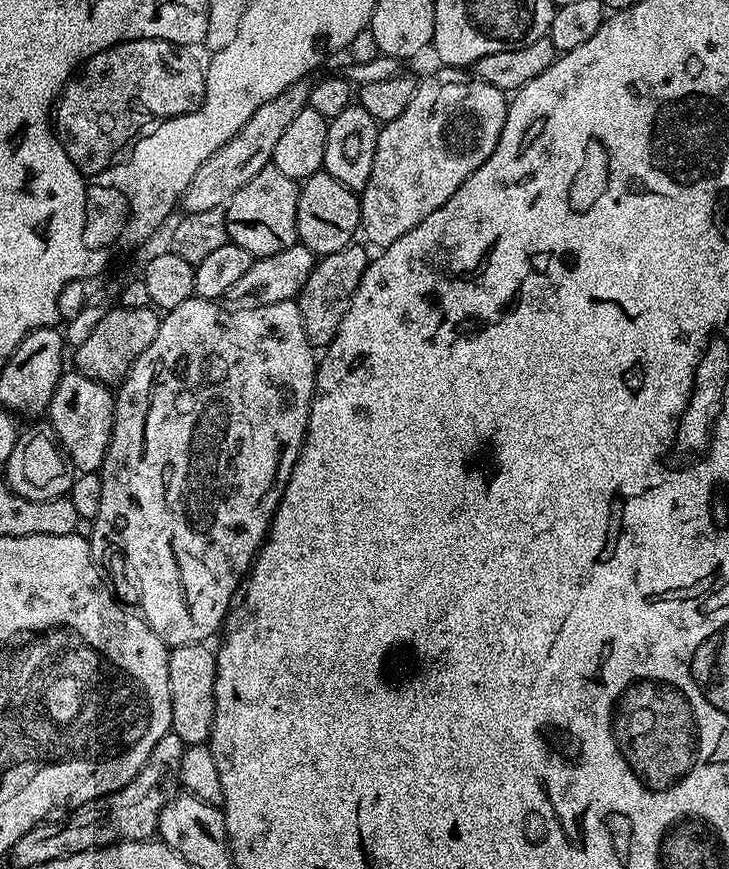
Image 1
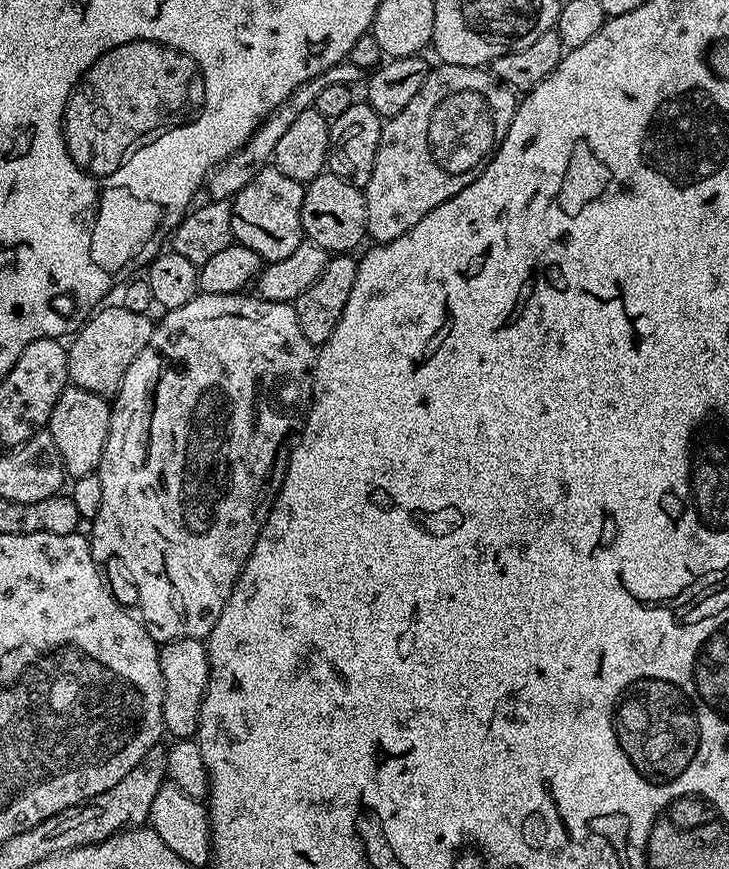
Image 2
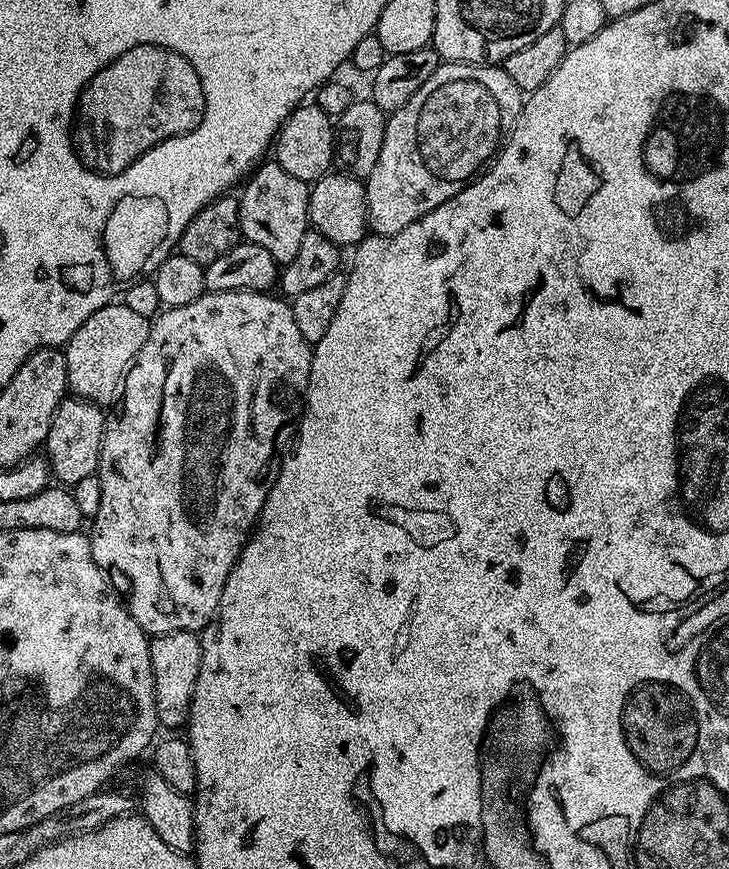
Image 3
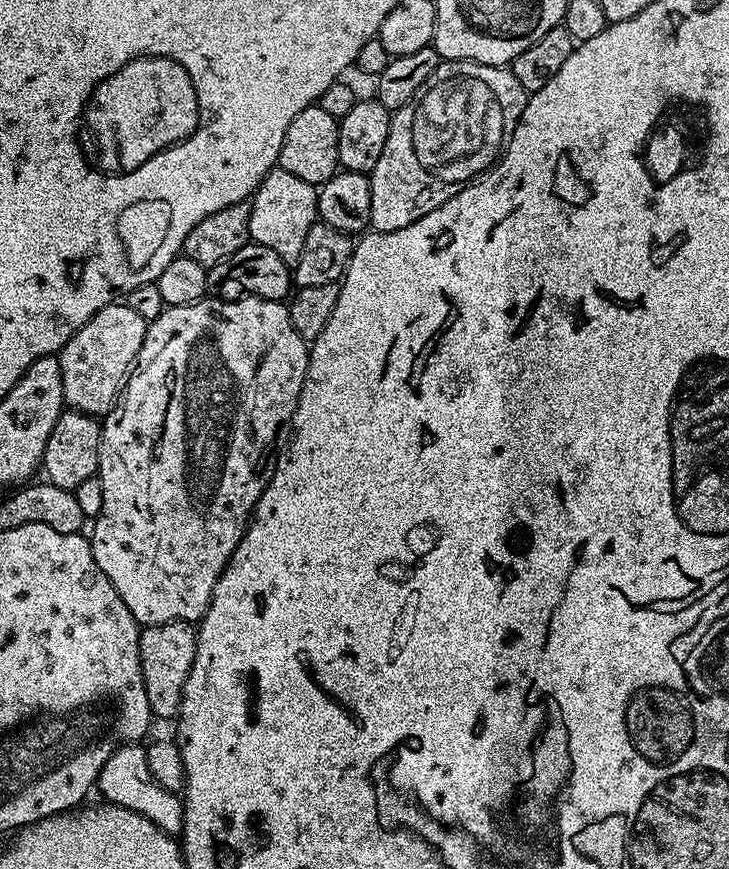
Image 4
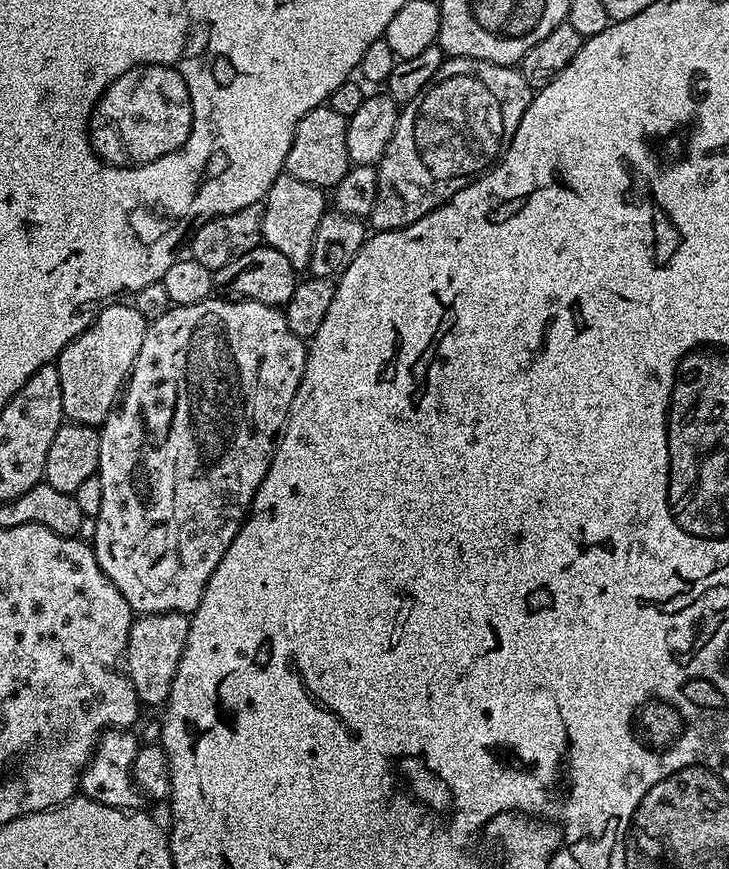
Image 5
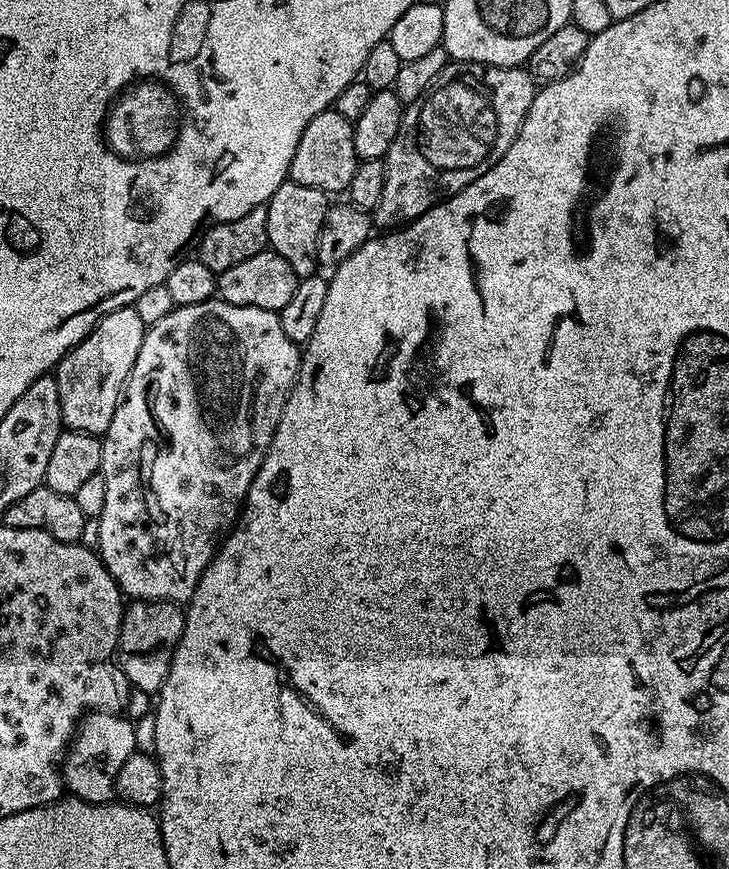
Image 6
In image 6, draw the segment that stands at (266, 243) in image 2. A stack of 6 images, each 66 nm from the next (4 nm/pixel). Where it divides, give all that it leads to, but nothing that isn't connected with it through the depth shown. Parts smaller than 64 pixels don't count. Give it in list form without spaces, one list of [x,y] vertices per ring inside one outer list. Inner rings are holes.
[[[289,178],[282,186],[278,186],[278,190],[274,190],[267,205],[268,248],[286,258],[296,276],[303,278],[317,275],[318,234],[322,230],[322,222],[330,207],[329,197],[314,186],[302,186]]]

